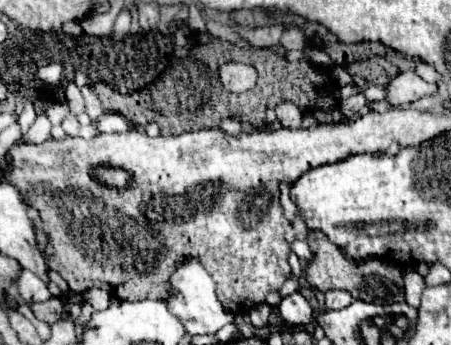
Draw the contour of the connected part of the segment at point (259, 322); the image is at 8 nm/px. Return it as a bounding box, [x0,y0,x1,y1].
[250,302,272,328]

